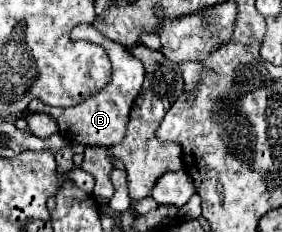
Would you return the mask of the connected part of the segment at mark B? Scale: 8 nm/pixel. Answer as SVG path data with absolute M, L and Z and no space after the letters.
M85 24L83 26L77 26L73 30L73 38L75 40L89 40L89 42L95 42L95 44L99 44L99 46L105 48L105 52L107 52L107 56L109 56L109 60L113 64L113 80L99 94L83 100L81 104L77 104L73 108L53 108L49 104L43 104L41 100L31 100L29 108L33 112L51 114L57 120L57 124L59 124L59 134L65 140L73 142L73 144L99 144L99 146L115 146L115 144L121 144L123 142L123 136L127 132L127 120L129 120L131 104L133 104L133 100L139 94L139 88L143 84L145 68L121 44L107 40L95 28L87 28Z

